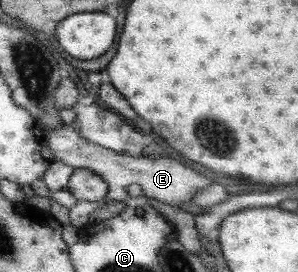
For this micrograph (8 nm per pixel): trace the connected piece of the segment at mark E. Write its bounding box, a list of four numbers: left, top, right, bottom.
[46,124,215,207]

